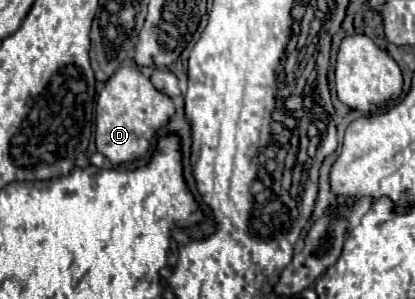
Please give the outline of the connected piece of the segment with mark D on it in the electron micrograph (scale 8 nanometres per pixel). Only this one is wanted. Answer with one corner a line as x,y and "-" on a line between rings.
136,65
120,67
102,87
96,103
96,149
114,165
142,159
152,137
174,115
172,99
154,89
150,79

